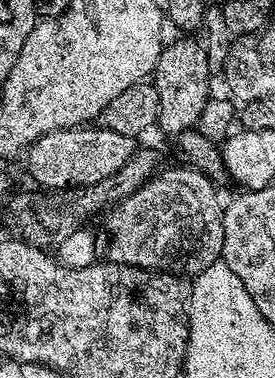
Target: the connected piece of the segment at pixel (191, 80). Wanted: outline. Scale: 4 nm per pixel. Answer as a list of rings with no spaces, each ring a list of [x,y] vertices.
[[[174,41],[163,48],[152,74],[152,84],[160,99],[157,128],[177,135],[197,126],[200,111],[211,96],[212,90],[206,80],[210,77],[210,61],[206,53],[194,41]]]

